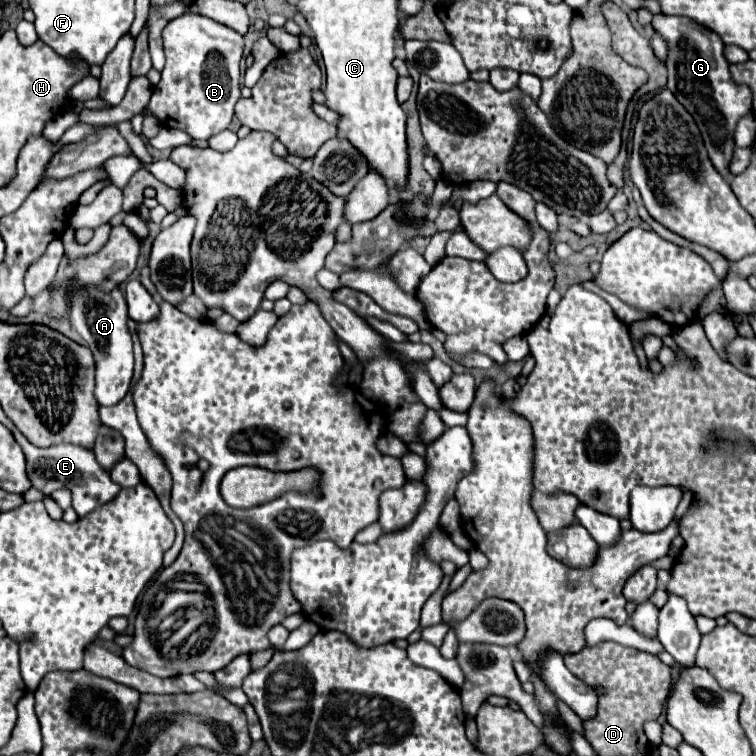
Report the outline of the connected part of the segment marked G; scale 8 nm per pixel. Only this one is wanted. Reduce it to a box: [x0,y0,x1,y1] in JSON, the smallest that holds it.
[652,14,752,178]

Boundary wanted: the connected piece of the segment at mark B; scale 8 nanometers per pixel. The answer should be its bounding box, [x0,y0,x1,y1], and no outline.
[144,12,242,140]

